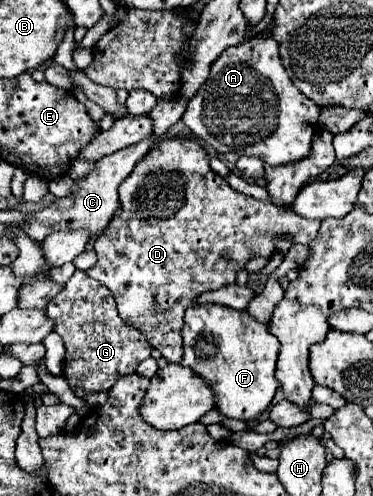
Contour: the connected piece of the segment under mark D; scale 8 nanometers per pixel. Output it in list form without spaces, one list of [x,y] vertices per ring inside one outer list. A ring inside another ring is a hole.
[[[175,135],[175,137],[165,137],[161,139],[159,145],[155,145],[137,165],[135,169],[131,171],[131,175],[119,185],[119,201],[121,201],[121,213],[117,217],[111,219],[111,223],[107,225],[107,229],[97,237],[95,241],[95,253],[97,253],[97,263],[87,269],[85,273],[93,279],[97,279],[101,285],[105,285],[115,301],[117,301],[117,309],[119,309],[119,317],[129,323],[131,327],[139,329],[145,339],[149,341],[149,345],[153,349],[159,349],[161,355],[167,359],[167,363],[179,363],[181,357],[183,357],[183,345],[181,345],[181,327],[183,327],[183,313],[185,309],[193,303],[193,299],[197,295],[201,295],[203,291],[209,291],[209,289],[219,289],[219,287],[225,287],[225,285],[231,285],[235,283],[235,275],[239,269],[245,267],[245,261],[251,257],[251,255],[263,255],[263,257],[271,257],[275,253],[275,239],[279,237],[289,237],[293,243],[301,243],[301,245],[307,245],[309,241],[313,241],[313,237],[317,237],[317,231],[319,231],[319,221],[311,221],[311,219],[303,219],[299,217],[297,213],[293,213],[291,209],[277,209],[273,203],[265,203],[265,201],[257,201],[249,195],[243,195],[235,189],[229,187],[229,183],[215,175],[209,167],[209,153],[195,141],[195,139],[189,139],[189,137],[183,137],[183,135]]]

